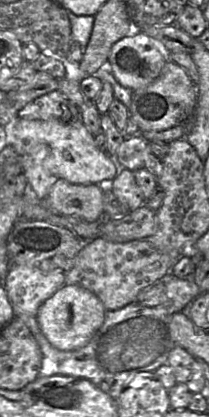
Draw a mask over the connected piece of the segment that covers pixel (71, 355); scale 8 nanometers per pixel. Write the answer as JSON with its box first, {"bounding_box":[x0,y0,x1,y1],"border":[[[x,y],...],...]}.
{"bounding_box":[37,301,176,400],"border":[[[134,301],[120,309],[108,310],[105,320],[90,342],[75,350],[63,351],[52,346],[43,333],[38,333],[37,342],[43,354],[40,377],[64,375],[85,378],[117,400],[131,379],[139,372],[156,371],[161,365],[168,363],[170,351],[176,346],[170,332],[172,312],[164,305],[147,307]]]}

